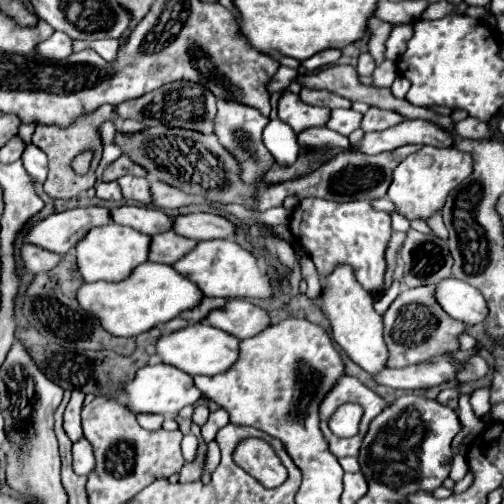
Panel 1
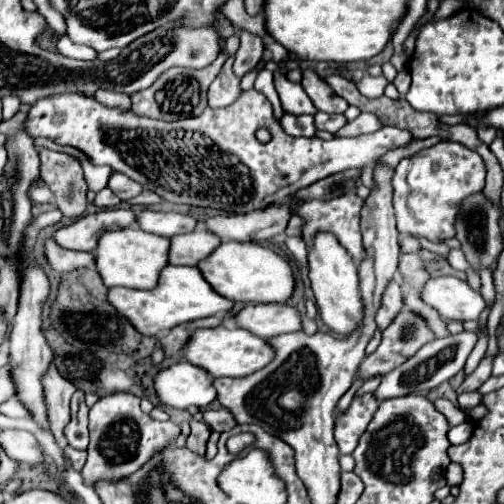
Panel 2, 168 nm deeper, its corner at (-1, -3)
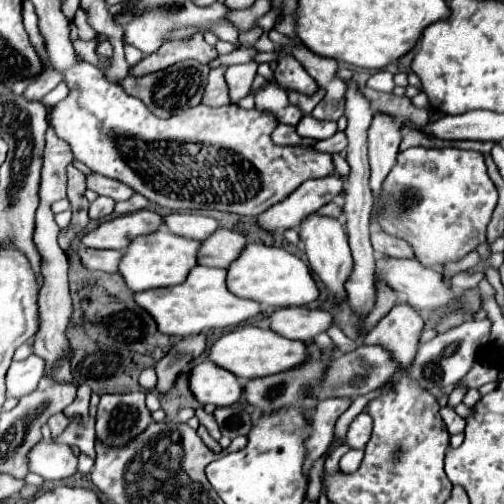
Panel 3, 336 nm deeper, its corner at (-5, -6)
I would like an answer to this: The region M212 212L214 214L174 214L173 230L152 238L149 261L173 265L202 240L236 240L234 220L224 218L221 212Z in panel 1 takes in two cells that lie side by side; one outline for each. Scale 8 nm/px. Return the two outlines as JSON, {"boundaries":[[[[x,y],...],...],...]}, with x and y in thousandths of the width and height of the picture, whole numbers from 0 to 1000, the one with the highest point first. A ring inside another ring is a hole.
{"boundaries":[[[[421,421],[425,425],[365,425],[365,429],[345,425],[343,456],[395,482],[401,476],[425,474],[468,476],[464,437],[444,433],[438,421]]],[[[347,456],[321,460],[306,466],[300,480],[300,500],[296,502],[296,518],[343,526],[373,506],[395,480],[359,468]]]]}

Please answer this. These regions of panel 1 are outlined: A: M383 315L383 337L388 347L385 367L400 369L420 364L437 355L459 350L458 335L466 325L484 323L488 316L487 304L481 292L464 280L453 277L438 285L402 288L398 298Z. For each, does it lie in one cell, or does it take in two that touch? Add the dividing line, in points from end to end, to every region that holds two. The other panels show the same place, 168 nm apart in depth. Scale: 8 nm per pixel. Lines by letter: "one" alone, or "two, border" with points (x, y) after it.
A: two, border (434, 288), (432, 294), (435, 301), (451, 317), (465, 325)

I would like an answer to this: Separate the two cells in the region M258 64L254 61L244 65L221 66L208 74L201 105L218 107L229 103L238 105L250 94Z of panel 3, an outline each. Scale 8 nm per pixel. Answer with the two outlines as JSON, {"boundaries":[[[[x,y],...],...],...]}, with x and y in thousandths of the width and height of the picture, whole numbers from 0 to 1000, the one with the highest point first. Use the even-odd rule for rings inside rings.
{"boundaries":[[[[504,121],[484,129],[458,129],[448,133],[444,159],[458,206],[472,208],[476,198],[496,187],[502,155],[510,145],[512,127]]],[[[448,131],[419,137],[413,147],[399,208],[433,212],[458,204],[450,165],[444,159]]]]}

